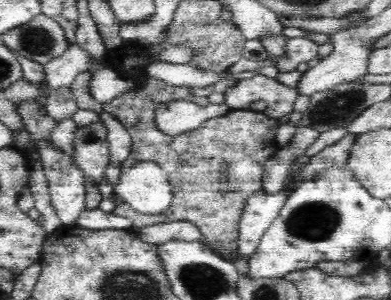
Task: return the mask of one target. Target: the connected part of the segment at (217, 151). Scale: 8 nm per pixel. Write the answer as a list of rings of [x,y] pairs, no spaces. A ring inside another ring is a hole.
[[[151,78],[143,88],[103,104],[102,109],[117,117],[133,139],[131,152],[120,166],[122,173],[137,163],[159,165],[168,177],[173,194],[171,204],[163,212],[145,214],[119,204],[111,212],[132,220],[133,228],[169,221],[192,222],[200,228],[203,239],[215,252],[236,260],[240,254],[238,240],[243,204],[250,193],[262,190],[265,163],[278,149],[277,119],[272,120],[264,112],[239,109],[232,114],[205,120],[196,130],[165,134],[155,122],[155,112],[161,104],[177,100],[193,102],[201,108],[210,104],[207,97],[196,98],[189,93],[187,87],[172,86]]]

